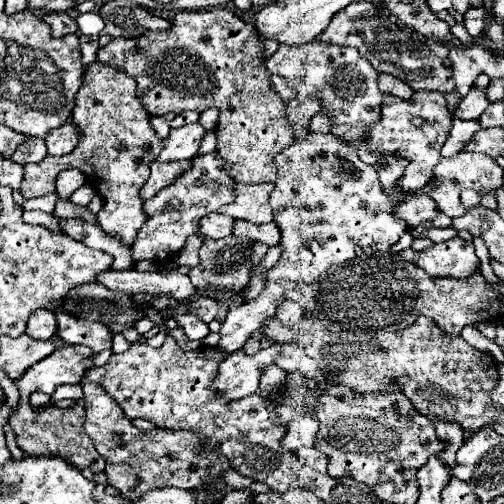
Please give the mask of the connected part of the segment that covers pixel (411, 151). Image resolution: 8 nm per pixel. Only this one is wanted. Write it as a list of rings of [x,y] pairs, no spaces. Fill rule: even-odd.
[[[418,91],[410,100],[400,100],[396,96],[384,96],[382,100],[382,118],[380,122],[370,126],[370,136],[368,136],[368,148],[378,150],[378,152],[388,152],[396,154],[408,160],[404,178],[400,180],[400,186],[404,192],[416,192],[428,184],[432,178],[432,168],[440,162],[440,150],[450,134],[452,128],[452,116],[446,108],[444,94],[438,92]],[[422,116],[426,118],[426,124],[416,128],[410,118]]]

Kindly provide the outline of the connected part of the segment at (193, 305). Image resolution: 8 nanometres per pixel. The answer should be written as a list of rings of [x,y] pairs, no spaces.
[[[196,298],[188,302],[188,310],[192,314],[196,314],[202,322],[212,322],[216,318],[216,300],[208,300],[208,298]]]

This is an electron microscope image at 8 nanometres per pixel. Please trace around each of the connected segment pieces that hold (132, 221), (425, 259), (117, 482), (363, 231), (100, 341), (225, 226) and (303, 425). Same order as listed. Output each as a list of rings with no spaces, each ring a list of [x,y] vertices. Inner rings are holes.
[[[94,62],[88,68],[76,96],[72,120],[82,130],[82,138],[74,152],[60,158],[46,156],[46,160],[40,164],[24,166],[20,194],[24,198],[50,194],[54,192],[56,178],[62,170],[78,168],[86,174],[88,184],[102,198],[102,210],[96,214],[98,224],[104,228],[104,232],[120,236],[120,240],[130,246],[146,220],[138,192],[150,176],[150,162],[154,162],[162,150],[162,140],[156,136],[154,128],[150,126],[148,112],[136,98],[136,82],[112,66]]]
[[[458,236],[448,242],[434,244],[424,252],[414,252],[408,248],[400,256],[436,278],[468,278],[480,268],[480,260],[474,254],[474,244],[464,242]]]
[[[80,380],[84,388],[84,408],[86,408],[86,420],[84,428],[86,434],[92,438],[98,454],[106,460],[104,474],[108,476],[108,484],[114,486],[118,492],[122,492],[124,498],[136,500],[150,488],[184,488],[192,490],[198,486],[208,486],[222,478],[222,472],[230,468],[228,460],[224,456],[216,456],[212,450],[204,446],[204,440],[200,440],[196,434],[188,430],[140,430],[128,420],[122,412],[122,408],[100,388],[100,384],[88,384],[88,380]],[[198,450],[204,452],[204,456],[198,454]]]
[[[330,132],[328,134],[308,134],[300,142],[292,142],[284,152],[276,156],[276,168],[278,168],[278,180],[274,182],[274,190],[270,194],[270,206],[274,212],[274,222],[280,228],[280,244],[284,246],[280,262],[268,270],[266,280],[268,286],[266,290],[254,300],[238,306],[236,310],[230,310],[226,320],[222,322],[220,328],[220,342],[216,346],[218,352],[232,354],[234,350],[240,350],[242,344],[250,338],[252,332],[260,330],[264,320],[272,314],[276,314],[276,304],[280,300],[282,288],[276,286],[278,278],[294,280],[300,284],[314,284],[322,272],[326,272],[332,264],[342,264],[354,256],[354,248],[362,236],[370,236],[378,250],[388,252],[392,244],[400,240],[400,236],[408,230],[408,224],[404,220],[398,220],[392,216],[394,202],[382,192],[382,186],[378,182],[378,166],[368,166],[358,158],[358,150],[352,148],[350,144],[334,138]]]
[[[56,310],[56,320],[58,320],[58,336],[66,344],[88,346],[94,354],[112,348],[112,332],[108,330],[108,326],[70,316],[62,310],[60,312]]]
[[[208,214],[200,220],[200,232],[206,236],[206,238],[224,238],[224,236],[230,236],[232,234],[232,226],[234,226],[234,220],[230,216],[224,216],[224,214]]]
[[[300,416],[288,424],[288,432],[284,434],[282,444],[288,450],[296,450],[300,446],[312,446],[316,432],[318,432],[318,420],[310,416]]]

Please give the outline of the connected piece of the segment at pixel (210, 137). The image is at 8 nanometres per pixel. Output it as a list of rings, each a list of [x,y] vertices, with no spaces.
[[[208,130],[204,134],[204,140],[202,140],[200,148],[198,148],[198,154],[208,154],[208,152],[214,152],[214,150],[216,150],[216,134],[212,130]]]

